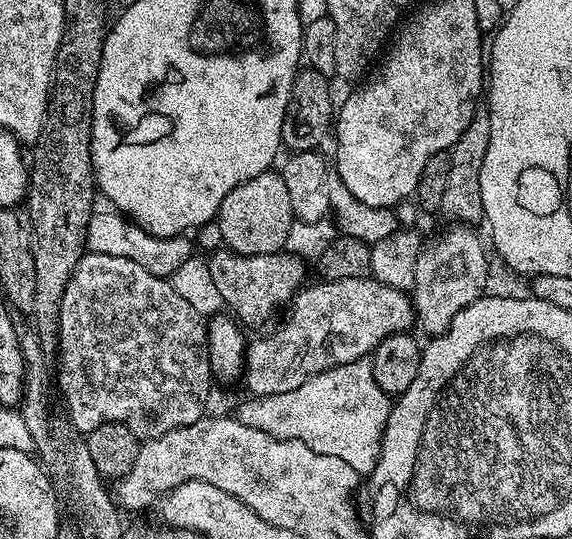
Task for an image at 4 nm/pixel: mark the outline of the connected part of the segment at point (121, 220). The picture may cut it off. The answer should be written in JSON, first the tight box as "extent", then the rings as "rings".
{"extent":[86,211,196,279],"rings":[[[117,211],[98,212],[91,212],[90,222],[86,228],[89,248],[95,253],[116,255],[120,259],[132,259],[132,263],[140,263],[144,271],[152,271],[152,275],[167,279],[173,278],[174,273],[180,271],[180,267],[184,267],[184,263],[188,263],[190,257],[195,256],[196,249],[189,241],[189,236],[157,237],[144,231],[129,217]]]}

